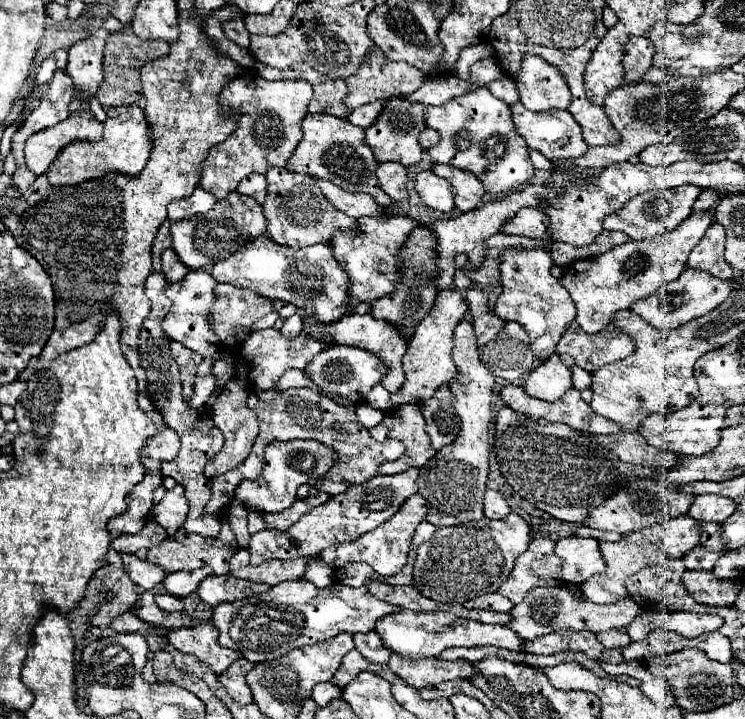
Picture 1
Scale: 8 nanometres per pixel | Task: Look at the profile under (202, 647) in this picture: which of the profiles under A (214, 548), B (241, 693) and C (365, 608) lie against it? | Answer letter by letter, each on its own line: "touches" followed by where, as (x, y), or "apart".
A: apart
B: touches (229, 665)
C: touches (218, 642)

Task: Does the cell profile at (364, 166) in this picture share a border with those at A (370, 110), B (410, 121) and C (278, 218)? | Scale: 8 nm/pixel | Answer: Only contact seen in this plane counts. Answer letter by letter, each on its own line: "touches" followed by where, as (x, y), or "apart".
A: touches (354, 124)
B: touches (369, 147)
C: touches (300, 172)

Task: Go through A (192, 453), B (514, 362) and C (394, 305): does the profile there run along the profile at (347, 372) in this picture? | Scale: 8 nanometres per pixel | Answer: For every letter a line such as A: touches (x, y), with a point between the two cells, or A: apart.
A: apart
B: apart
C: apart

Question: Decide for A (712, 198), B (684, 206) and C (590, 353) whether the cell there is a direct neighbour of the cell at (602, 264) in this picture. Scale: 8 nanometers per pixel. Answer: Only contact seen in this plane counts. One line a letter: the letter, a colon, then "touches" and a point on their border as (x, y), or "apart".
A: touches (703, 211)
B: touches (664, 232)
C: touches (591, 333)

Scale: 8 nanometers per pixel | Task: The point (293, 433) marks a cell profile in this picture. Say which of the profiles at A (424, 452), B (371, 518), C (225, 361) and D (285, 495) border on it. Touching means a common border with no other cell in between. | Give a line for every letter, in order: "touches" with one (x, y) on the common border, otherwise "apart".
A: touches (386, 440)
B: touches (365, 481)
C: touches (258, 426)
D: touches (307, 439)

